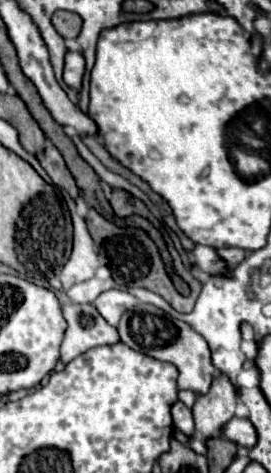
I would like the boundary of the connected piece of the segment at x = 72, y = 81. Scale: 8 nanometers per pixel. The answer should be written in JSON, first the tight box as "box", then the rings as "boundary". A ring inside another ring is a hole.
{"box":[63,51,85,89],"boundary":[[[69,51],[69,53],[65,55],[63,81],[65,81],[69,87],[79,89],[79,87],[81,87],[81,79],[83,79],[83,71],[85,71],[85,59],[83,59],[83,55]]]}

